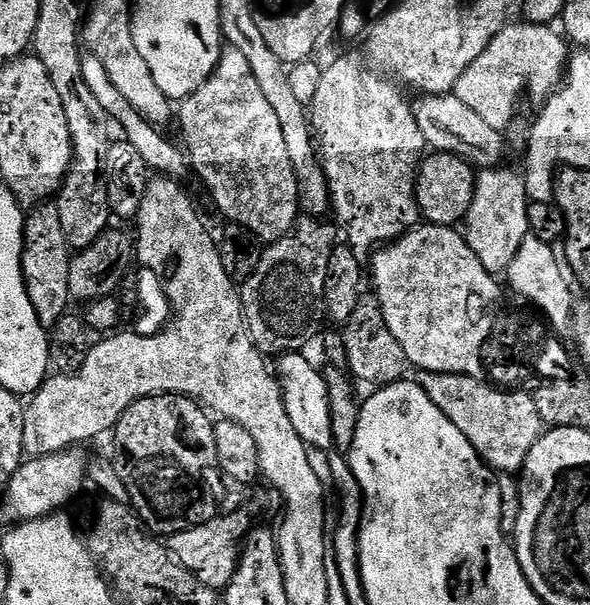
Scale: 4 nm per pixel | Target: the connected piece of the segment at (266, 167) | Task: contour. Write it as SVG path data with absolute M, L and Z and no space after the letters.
M229 47L223 48L214 73L191 97L177 106L176 121L177 117L182 137L186 140L184 152L189 164L206 184L215 207L230 223L246 230L251 238L259 242L273 243L287 236L295 228L294 220L300 214L300 190L294 178L292 163L288 163L288 151L284 148L280 123L277 122L264 91L260 91L256 75L252 75L252 67L248 64L248 59L244 59L244 54Z

